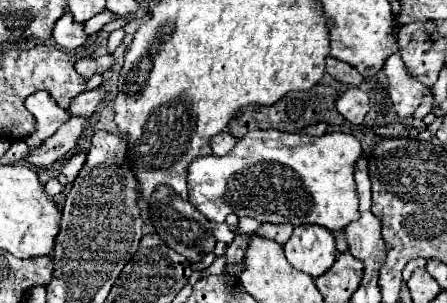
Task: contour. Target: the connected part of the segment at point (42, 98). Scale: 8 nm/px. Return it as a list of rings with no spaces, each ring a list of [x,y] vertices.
[[[48,91],[32,93],[26,99],[26,109],[38,121],[38,129],[24,139],[30,149],[36,149],[44,139],[48,139],[56,129],[60,129],[72,117],[72,115],[68,115],[66,109],[58,107],[58,103],[48,95]]]

